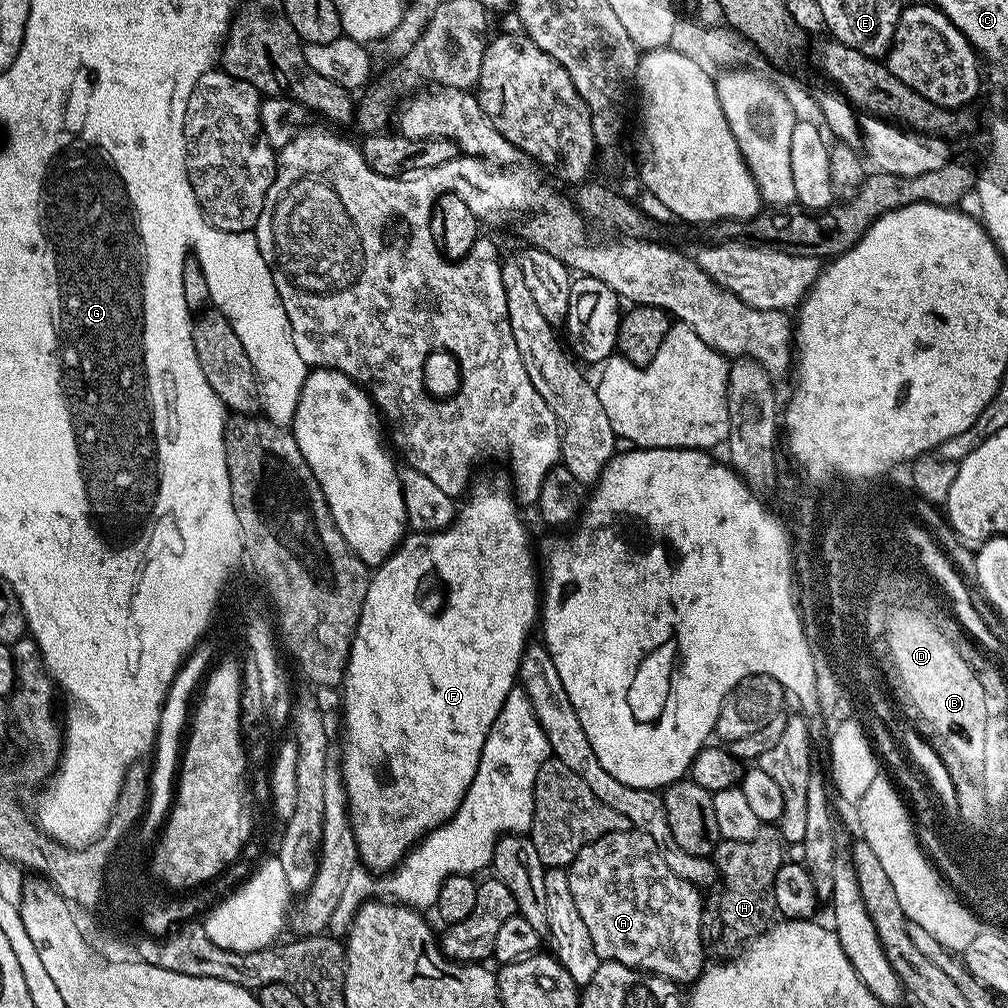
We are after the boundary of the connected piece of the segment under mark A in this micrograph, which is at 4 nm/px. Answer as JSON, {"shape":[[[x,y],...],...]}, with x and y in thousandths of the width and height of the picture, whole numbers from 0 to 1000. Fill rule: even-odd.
{"shape":[[[606,825],[589,835],[585,835],[567,853],[562,862],[563,874],[565,875],[565,887],[569,887],[569,897],[573,899],[573,907],[577,907],[577,915],[581,915],[581,923],[585,923],[585,935],[589,942],[594,946],[596,952],[608,952],[617,954],[626,960],[632,960],[634,964],[648,964],[650,968],[656,968],[662,972],[671,973],[672,977],[686,977],[700,959],[698,953],[698,893],[694,890],[695,882],[691,878],[681,875],[661,859],[661,851],[653,843],[649,831],[640,825]]]}

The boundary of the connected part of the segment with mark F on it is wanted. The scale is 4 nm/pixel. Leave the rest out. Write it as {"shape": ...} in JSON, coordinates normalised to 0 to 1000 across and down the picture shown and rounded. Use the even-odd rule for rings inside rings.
{"shape":[[[476,480],[472,485],[471,484],[472,481],[467,485],[463,495],[459,497],[461,500],[457,499],[455,501],[452,515],[448,517],[447,522],[440,524],[437,528],[406,527],[401,535],[397,537],[393,545],[391,545],[378,560],[372,561],[365,577],[365,584],[363,585],[363,597],[359,597],[359,609],[355,613],[355,622],[353,623],[353,628],[351,629],[349,640],[347,641],[345,664],[341,670],[341,677],[339,680],[339,686],[341,686],[341,754],[339,753],[339,765],[341,768],[341,783],[345,789],[345,804],[349,812],[349,826],[355,838],[355,849],[359,854],[360,860],[368,861],[370,865],[381,867],[392,861],[412,837],[416,837],[425,826],[430,825],[430,823],[437,820],[437,818],[441,817],[441,815],[452,807],[458,795],[460,795],[461,788],[466,784],[466,776],[470,776],[470,768],[474,764],[478,740],[482,740],[482,732],[486,728],[486,720],[490,720],[490,712],[494,712],[494,708],[498,704],[498,696],[502,696],[502,688],[506,688],[506,685],[513,682],[518,649],[526,638],[524,626],[526,626],[527,623],[531,624],[534,619],[536,600],[538,598],[538,575],[534,570],[533,563],[534,552],[532,556],[531,550],[528,549],[528,536],[524,533],[524,528],[520,525],[520,520],[516,517],[515,510],[512,509],[512,504],[514,505],[513,497],[509,495],[507,491],[504,493],[498,485],[487,484],[484,480]]]}

